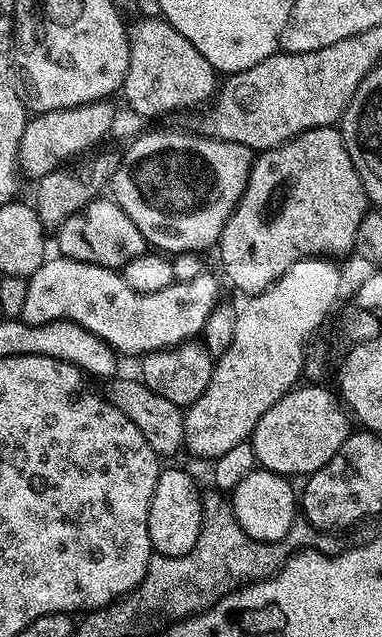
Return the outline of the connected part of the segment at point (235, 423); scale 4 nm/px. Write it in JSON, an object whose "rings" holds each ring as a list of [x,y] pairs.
{"rings":[[[310,258],[307,260],[296,260],[295,263],[287,271],[280,276],[275,283],[265,288],[263,291],[256,293],[242,307],[237,314],[235,322],[235,338],[231,338],[231,346],[227,346],[227,354],[216,357],[213,365],[213,373],[211,374],[211,382],[207,386],[207,390],[203,390],[203,394],[194,404],[188,405],[185,412],[185,448],[193,451],[197,456],[209,456],[208,458],[216,458],[227,454],[227,450],[233,449],[235,446],[246,443],[252,437],[255,426],[259,422],[259,418],[263,418],[263,414],[267,414],[267,410],[271,410],[271,406],[275,406],[275,402],[279,402],[279,398],[283,398],[283,394],[287,394],[302,379],[304,370],[303,358],[304,352],[310,347],[309,339],[315,332],[320,333],[323,325],[326,323],[327,317],[333,311],[333,303],[337,300],[337,295],[341,292],[341,272],[332,264],[329,258]]]}

